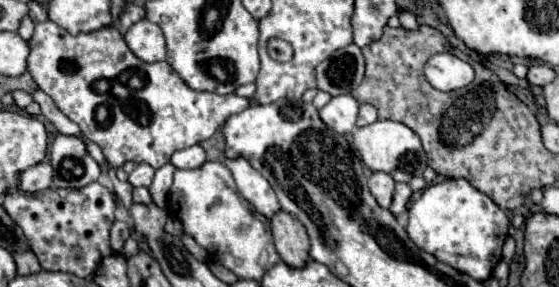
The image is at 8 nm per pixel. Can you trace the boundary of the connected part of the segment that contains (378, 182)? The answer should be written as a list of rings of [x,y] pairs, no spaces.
[[[376,172],[376,174],[370,176],[368,186],[370,186],[370,192],[376,198],[376,202],[382,208],[390,208],[392,198],[394,198],[394,180],[392,180],[392,176],[386,176],[386,172]]]

